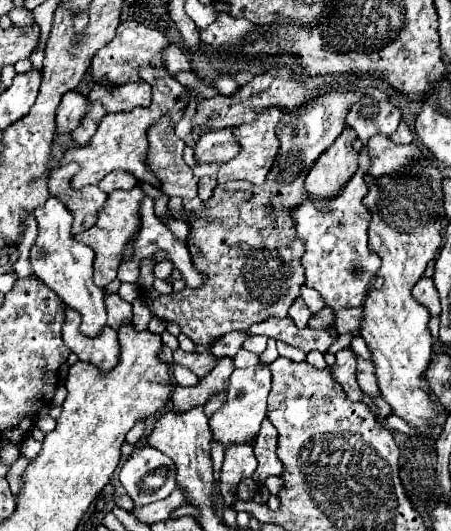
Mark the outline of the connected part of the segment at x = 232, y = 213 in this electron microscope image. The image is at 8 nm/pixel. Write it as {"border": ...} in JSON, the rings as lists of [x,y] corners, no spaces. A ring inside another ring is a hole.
{"border":[[[329,91],[323,97],[301,105],[293,113],[285,113],[281,123],[277,125],[279,153],[277,153],[277,159],[273,161],[271,171],[267,173],[265,185],[259,185],[259,187],[249,185],[245,189],[237,189],[237,183],[223,183],[223,185],[219,183],[213,197],[207,201],[205,209],[201,213],[187,215],[191,223],[189,223],[189,235],[187,235],[185,245],[191,253],[191,261],[195,269],[207,275],[201,287],[197,289],[185,287],[183,291],[161,295],[153,289],[153,281],[155,281],[153,267],[157,261],[153,257],[147,257],[141,261],[139,279],[135,283],[139,285],[139,291],[145,291],[143,297],[147,299],[147,307],[155,317],[177,323],[181,331],[189,339],[193,339],[193,343],[201,343],[201,345],[207,345],[211,343],[211,339],[219,339],[231,331],[247,331],[251,325],[261,323],[269,317],[287,317],[289,307],[301,295],[301,287],[305,285],[305,269],[301,265],[305,243],[299,241],[295,235],[295,221],[291,217],[291,211],[309,199],[305,191],[305,177],[311,165],[317,161],[317,157],[325,153],[333,145],[333,141],[341,135],[347,109],[359,97],[361,93]],[[267,207],[273,209],[271,215],[267,213]]]}

